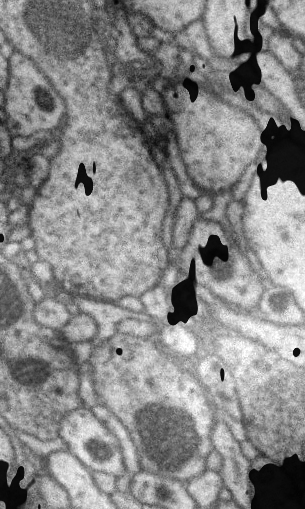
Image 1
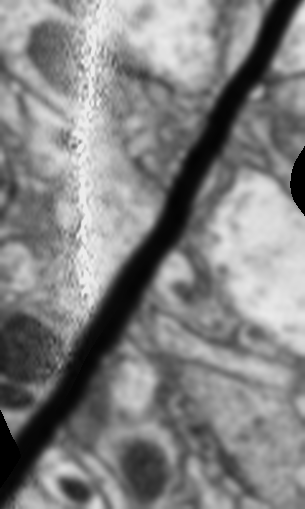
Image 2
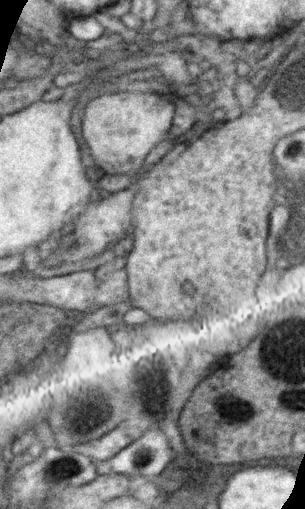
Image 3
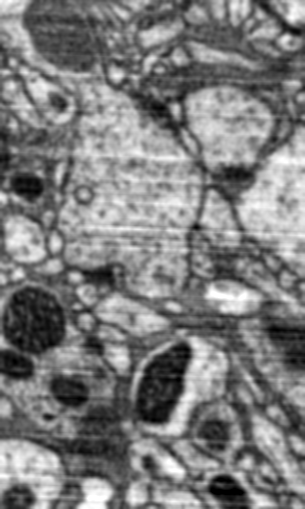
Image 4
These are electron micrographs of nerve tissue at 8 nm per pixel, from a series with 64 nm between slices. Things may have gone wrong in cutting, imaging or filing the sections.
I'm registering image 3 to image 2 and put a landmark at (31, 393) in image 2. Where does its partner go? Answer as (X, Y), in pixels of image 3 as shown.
(281, 388)

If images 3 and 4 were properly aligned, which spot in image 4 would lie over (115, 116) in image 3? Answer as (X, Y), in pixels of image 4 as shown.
(240, 117)

